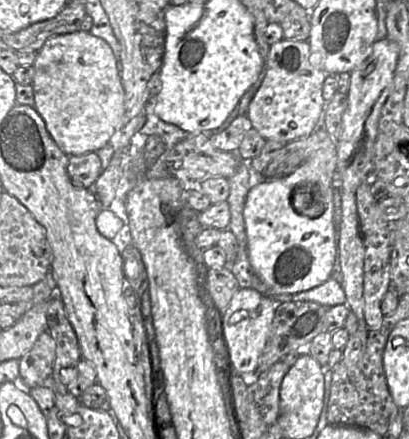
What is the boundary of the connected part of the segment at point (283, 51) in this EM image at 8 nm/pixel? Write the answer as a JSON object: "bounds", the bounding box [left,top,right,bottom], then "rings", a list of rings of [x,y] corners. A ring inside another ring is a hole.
{"bounds":[247,39,333,143],"rings":[[[282,39],[270,45],[269,54],[267,58],[266,74],[256,94],[252,98],[247,111],[247,117],[250,121],[251,127],[253,127],[266,141],[274,140],[281,143],[288,143],[296,139],[306,137],[315,130],[315,126],[318,122],[320,113],[322,112],[323,108],[325,108],[325,105],[327,104],[327,102],[324,100],[322,96],[323,83],[328,75],[333,75],[333,74],[326,74],[321,69],[313,66],[312,63],[310,62],[310,55],[311,55],[311,49],[308,41],[293,41],[293,40]]]}

